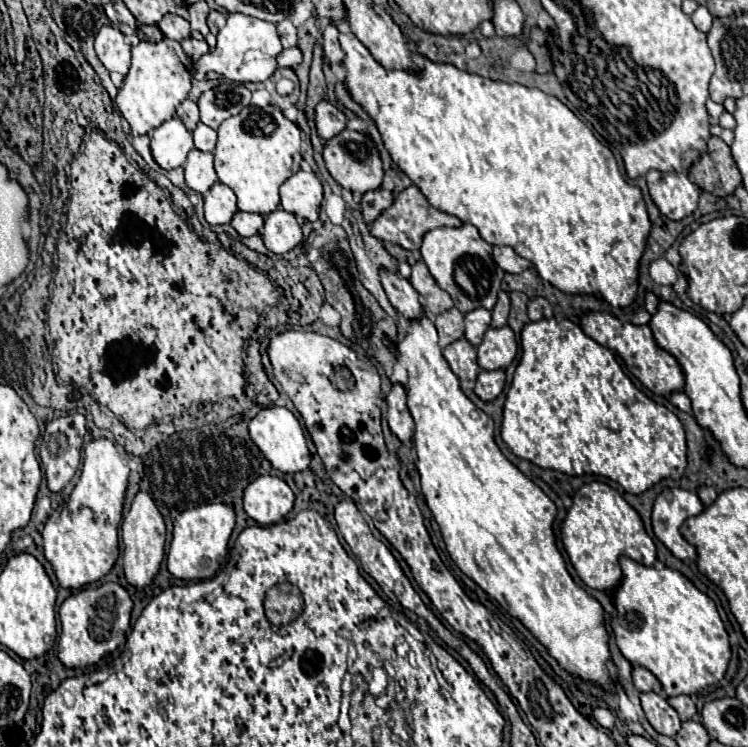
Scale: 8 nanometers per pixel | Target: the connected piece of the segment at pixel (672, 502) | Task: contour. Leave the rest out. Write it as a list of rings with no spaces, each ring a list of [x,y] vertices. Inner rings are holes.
[[[664,488],[652,508],[652,530],[656,538],[680,560],[696,560],[696,550],[682,534],[680,526],[686,518],[696,516],[704,510],[704,504],[694,492],[682,488]]]

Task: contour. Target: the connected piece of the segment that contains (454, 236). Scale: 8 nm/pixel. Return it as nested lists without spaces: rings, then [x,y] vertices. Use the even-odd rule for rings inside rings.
[[[462,224],[460,228],[434,228],[426,232],[420,252],[434,280],[452,296],[454,306],[460,312],[466,314],[480,306],[486,310],[494,308],[504,272],[492,260],[492,244],[482,240],[472,224]]]

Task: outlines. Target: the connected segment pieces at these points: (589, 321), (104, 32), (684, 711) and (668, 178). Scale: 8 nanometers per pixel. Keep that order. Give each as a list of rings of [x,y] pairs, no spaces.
[[[588,312],[588,314],[582,314],[582,328],[590,338],[594,338],[602,346],[614,350],[624,360],[628,370],[654,394],[670,398],[674,392],[684,392],[682,366],[678,364],[678,360],[674,360],[674,356],[670,356],[666,350],[658,348],[648,326],[620,322],[618,318],[614,318],[610,314],[606,316],[606,312]]]
[[[102,26],[94,38],[94,50],[100,62],[110,72],[128,74],[130,70],[130,46],[124,42],[124,34],[118,28]]]
[[[674,696],[674,698],[668,698],[668,704],[678,712],[678,716],[680,716],[680,720],[692,720],[692,718],[696,718],[696,706],[694,706],[694,702],[690,700],[690,696]]]
[[[650,170],[646,182],[650,198],[670,220],[682,220],[696,210],[700,188],[686,174]]]

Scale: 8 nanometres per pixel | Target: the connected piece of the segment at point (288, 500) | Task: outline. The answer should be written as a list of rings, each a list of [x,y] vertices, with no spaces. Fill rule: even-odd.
[[[258,476],[244,492],[244,510],[258,524],[276,524],[294,506],[294,492],[276,476]]]

